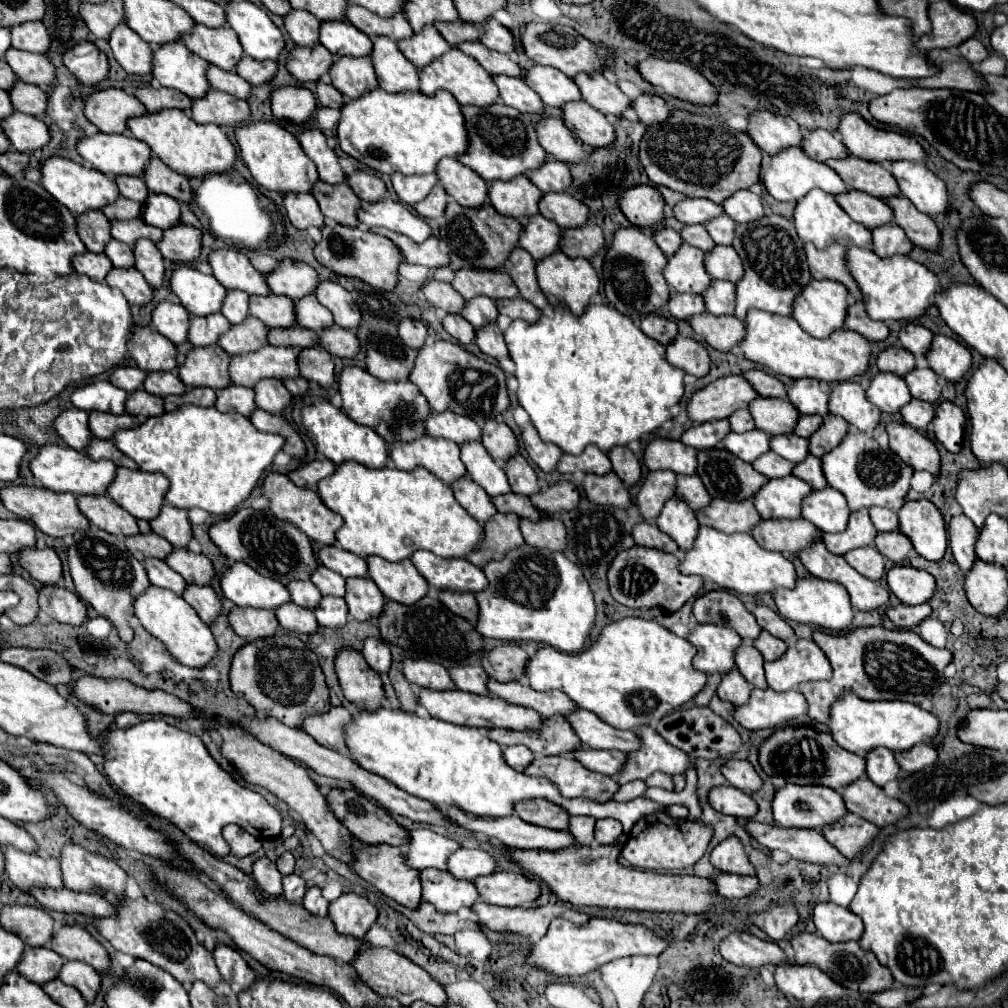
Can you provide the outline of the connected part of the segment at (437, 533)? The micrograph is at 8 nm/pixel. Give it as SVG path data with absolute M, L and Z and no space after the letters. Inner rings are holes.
M346 460L336 466L332 476L318 482L316 492L344 520L336 532L338 546L362 558L376 554L388 562L400 562L416 548L430 550L442 558L462 558L482 538L482 526L456 502L450 486L422 466L406 472L388 466L368 468Z

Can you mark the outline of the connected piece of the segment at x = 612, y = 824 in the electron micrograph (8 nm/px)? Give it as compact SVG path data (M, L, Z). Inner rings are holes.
M614 818L596 820L596 842L598 844L612 844L622 834L622 824Z

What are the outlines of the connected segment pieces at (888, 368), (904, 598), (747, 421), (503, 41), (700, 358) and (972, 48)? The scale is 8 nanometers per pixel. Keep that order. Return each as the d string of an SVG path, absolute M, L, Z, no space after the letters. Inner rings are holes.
M886 348L876 356L876 366L884 372L896 372L904 376L914 368L914 356L906 348Z
M894 566L886 572L888 586L892 594L904 604L922 604L932 596L932 588L936 586L932 574L926 570L918 570L912 566Z
M738 410L738 412L730 414L728 422L730 422L732 432L748 432L754 428L754 420L752 420L748 410Z
M488 18L484 22L484 34L480 36L480 42L496 52L502 54L512 54L514 56L514 46L512 46L512 34L508 28L498 24L494 18Z
M680 334L666 346L666 358L670 360L672 366L682 368L686 374L692 374L696 378L706 376L710 368L706 348L694 338L686 338Z
M970 38L970 40L966 40L964 44L960 44L960 46L958 46L958 52L960 52L966 60L970 60L972 64L978 64L978 62L982 62L982 60L988 58L988 50L986 50L984 44L982 44L980 40L976 40L976 38Z

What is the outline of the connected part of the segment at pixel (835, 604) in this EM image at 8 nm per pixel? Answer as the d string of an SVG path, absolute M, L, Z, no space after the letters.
M806 576L806 578L796 580L796 586L792 590L776 588L772 592L772 596L774 596L774 602L778 606L780 616L786 618L786 620L792 620L792 622L814 624L814 626L828 628L828 630L834 630L834 632L846 630L852 622L850 596L838 582L828 582L828 580L820 580L820 578L814 578L814 576Z

